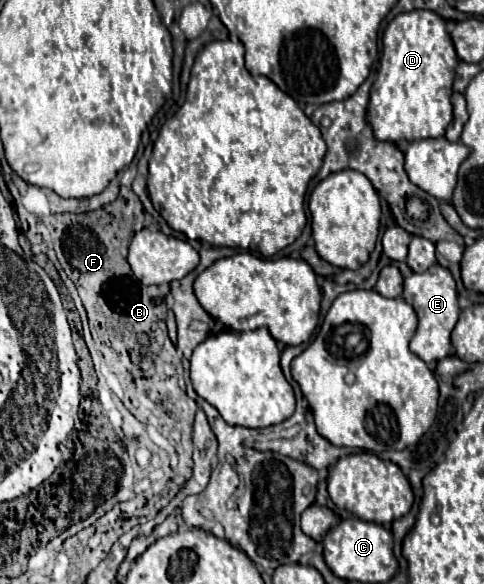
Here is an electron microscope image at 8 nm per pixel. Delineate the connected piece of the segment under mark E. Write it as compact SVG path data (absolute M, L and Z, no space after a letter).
M432 265L424 273L412 273L404 281L404 299L414 307L420 323L416 329L416 335L410 341L410 351L416 353L422 361L432 363L440 361L450 353L450 333L454 325L458 323L460 307L458 307L458 293L456 283L452 279L452 273L442 265Z

